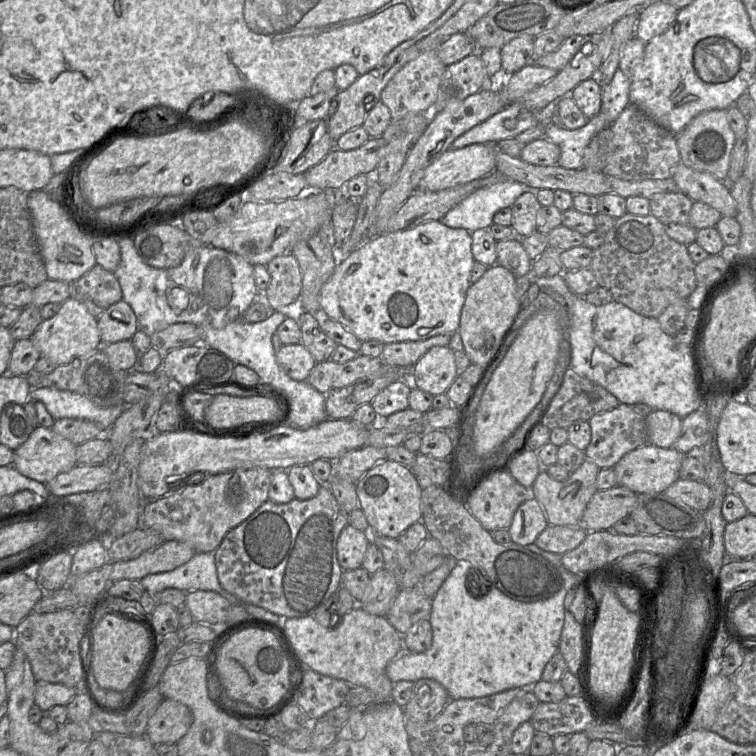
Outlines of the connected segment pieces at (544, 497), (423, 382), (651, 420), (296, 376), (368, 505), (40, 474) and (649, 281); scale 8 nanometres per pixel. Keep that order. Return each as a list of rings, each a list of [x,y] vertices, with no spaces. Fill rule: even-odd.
[[[585,459],[577,470],[571,472],[565,481],[557,481],[550,477],[546,468],[538,474],[532,485],[532,496],[541,504],[548,523],[556,526],[581,526],[584,510],[598,491],[596,480],[600,468],[591,459]]]
[[[449,346],[430,348],[408,369],[411,384],[433,396],[446,393],[458,376],[454,353]]]
[[[653,410],[645,418],[648,443],[661,448],[672,448],[680,435],[682,420],[667,410]]]
[[[302,343],[283,345],[276,352],[276,361],[281,370],[296,381],[307,381],[316,364]]]
[[[388,459],[378,462],[356,483],[358,506],[366,516],[370,531],[393,539],[422,520],[421,491],[411,468]]]
[[[37,426],[26,442],[14,450],[13,466],[24,476],[46,484],[57,475],[77,465],[74,443],[54,432],[51,428]]]
[[[626,212],[615,219],[613,227],[605,235],[604,243],[594,250],[590,269],[599,286],[608,289],[615,301],[640,315],[658,319],[668,306],[679,300],[687,300],[696,289],[695,265],[687,246],[670,238],[660,220],[652,214],[641,216]]]

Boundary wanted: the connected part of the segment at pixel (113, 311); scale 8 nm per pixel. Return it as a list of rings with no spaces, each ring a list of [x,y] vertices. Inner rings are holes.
[[[122,299],[98,318],[98,329],[102,347],[103,344],[131,340],[139,326],[133,309]]]

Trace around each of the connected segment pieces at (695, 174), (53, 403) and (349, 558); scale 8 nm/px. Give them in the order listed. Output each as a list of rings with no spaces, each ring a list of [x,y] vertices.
[[[680,162],[673,170],[672,179],[694,202],[700,201],[720,212],[722,217],[735,217],[737,207],[731,195],[730,187],[708,172],[701,172],[687,167]]]
[[[51,387],[31,389],[30,399],[42,402],[56,420],[60,418],[85,419],[109,430],[126,405],[103,407],[78,393]]]
[[[348,524],[340,533],[336,551],[343,571],[362,567],[366,550],[371,543],[370,532],[360,531]]]

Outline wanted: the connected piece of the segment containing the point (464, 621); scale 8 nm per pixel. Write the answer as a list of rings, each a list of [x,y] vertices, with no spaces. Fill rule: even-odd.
[[[535,543],[526,546],[530,551],[544,557],[559,574],[558,587],[560,594],[546,602],[525,603],[516,601],[495,587],[485,585],[478,572],[473,572],[473,566],[468,561],[458,560],[450,575],[443,582],[436,595],[432,598],[430,624],[433,639],[431,647],[423,653],[403,651],[387,666],[388,678],[398,681],[416,682],[420,679],[433,679],[439,682],[448,692],[450,699],[480,698],[502,691],[532,687],[539,682],[546,664],[559,651],[559,642],[563,626],[560,627],[559,599],[563,589],[575,579],[562,569],[561,556],[540,549]]]

